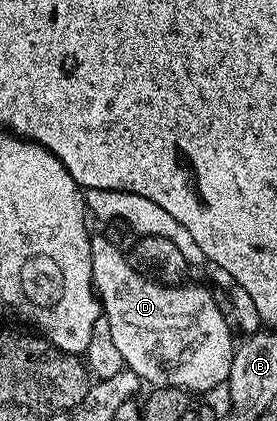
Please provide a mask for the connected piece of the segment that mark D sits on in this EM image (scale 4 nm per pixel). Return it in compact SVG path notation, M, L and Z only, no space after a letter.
M105 236L99 237L99 242L91 241L88 249L92 252L92 280L100 299L100 310L106 313L103 315L112 332L112 344L116 344L125 369L143 383L150 382L151 387L171 386L194 396L217 386L225 387L232 368L236 338L230 335L231 323L223 307L222 310L218 307L217 300L202 286L163 284L143 271L135 270L127 255Z

